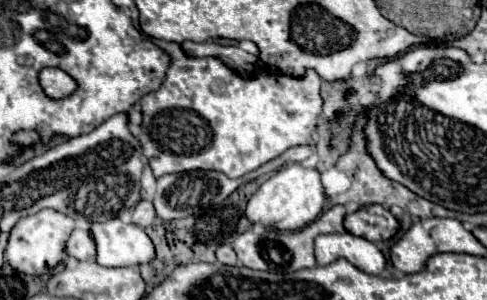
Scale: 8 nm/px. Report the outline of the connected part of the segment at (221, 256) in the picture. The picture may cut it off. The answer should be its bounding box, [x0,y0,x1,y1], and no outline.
[216,245,236,265]

